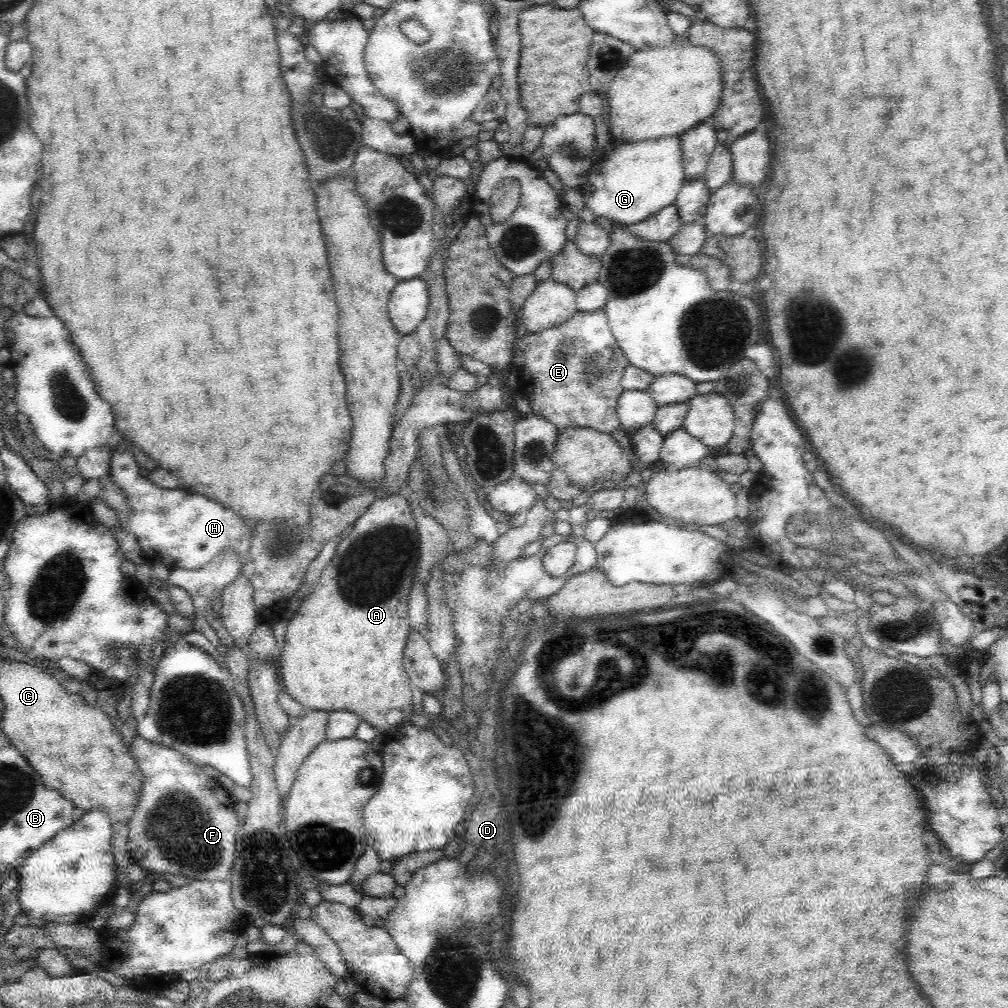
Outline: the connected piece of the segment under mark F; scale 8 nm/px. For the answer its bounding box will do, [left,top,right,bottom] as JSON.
[127,734,241,880]

